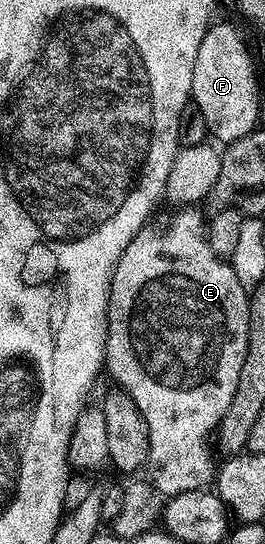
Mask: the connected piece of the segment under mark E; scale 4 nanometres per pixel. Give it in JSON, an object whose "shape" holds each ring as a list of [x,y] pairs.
{"shape":[[[185,207],[180,210],[181,224],[177,229],[165,229],[162,233],[149,233],[142,231],[131,239],[131,243],[122,251],[113,269],[113,278],[109,284],[109,320],[111,332],[105,339],[105,364],[107,373],[114,377],[116,384],[135,399],[135,407],[147,419],[149,424],[149,459],[147,462],[148,480],[158,493],[166,498],[174,497],[187,491],[205,489],[214,480],[215,463],[213,465],[213,453],[209,450],[209,437],[217,432],[217,426],[221,424],[223,415],[227,415],[227,407],[231,407],[231,399],[235,396],[235,387],[239,383],[239,371],[243,371],[245,352],[247,351],[247,331],[249,330],[249,293],[243,284],[242,278],[234,271],[228,260],[216,257],[211,251],[208,240],[197,228],[202,228],[196,208]]]}

